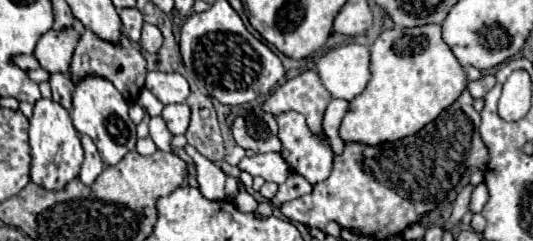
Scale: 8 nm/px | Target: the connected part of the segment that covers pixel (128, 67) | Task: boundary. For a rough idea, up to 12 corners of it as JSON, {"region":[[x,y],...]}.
{"region":[[80,34],[70,80],[110,80],[126,102],[140,96],[140,48]]}

